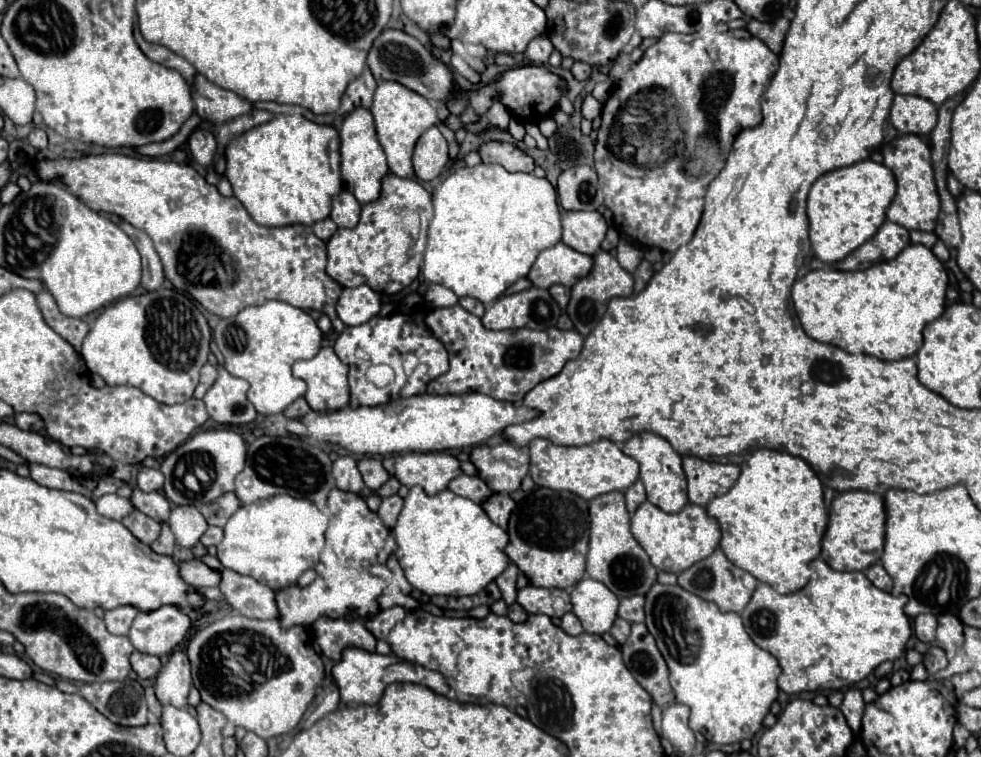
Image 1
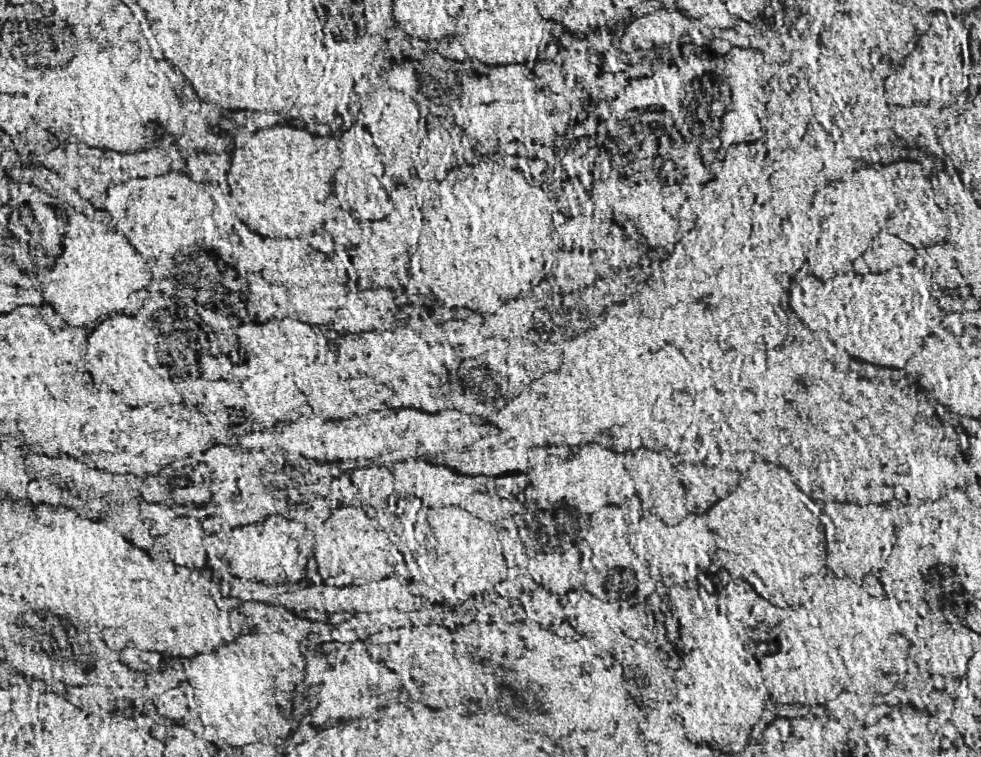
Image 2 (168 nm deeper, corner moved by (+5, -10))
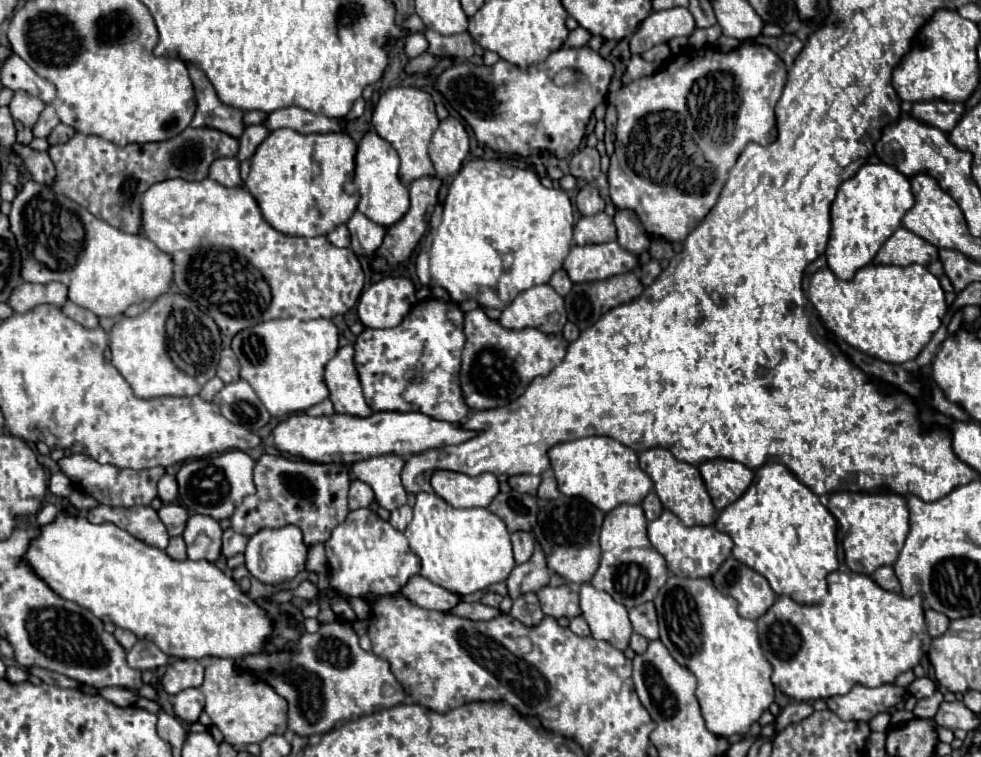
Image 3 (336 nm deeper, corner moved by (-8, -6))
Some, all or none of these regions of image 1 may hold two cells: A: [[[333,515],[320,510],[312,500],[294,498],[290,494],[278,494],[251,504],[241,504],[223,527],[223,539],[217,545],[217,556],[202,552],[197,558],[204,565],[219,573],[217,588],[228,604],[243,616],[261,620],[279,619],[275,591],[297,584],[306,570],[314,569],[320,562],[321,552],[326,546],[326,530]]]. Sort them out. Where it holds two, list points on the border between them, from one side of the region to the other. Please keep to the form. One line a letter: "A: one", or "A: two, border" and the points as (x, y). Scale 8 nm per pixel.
A: two, border (217, 556), (217, 559), (226, 567), (244, 575), (249, 575), (274, 591)

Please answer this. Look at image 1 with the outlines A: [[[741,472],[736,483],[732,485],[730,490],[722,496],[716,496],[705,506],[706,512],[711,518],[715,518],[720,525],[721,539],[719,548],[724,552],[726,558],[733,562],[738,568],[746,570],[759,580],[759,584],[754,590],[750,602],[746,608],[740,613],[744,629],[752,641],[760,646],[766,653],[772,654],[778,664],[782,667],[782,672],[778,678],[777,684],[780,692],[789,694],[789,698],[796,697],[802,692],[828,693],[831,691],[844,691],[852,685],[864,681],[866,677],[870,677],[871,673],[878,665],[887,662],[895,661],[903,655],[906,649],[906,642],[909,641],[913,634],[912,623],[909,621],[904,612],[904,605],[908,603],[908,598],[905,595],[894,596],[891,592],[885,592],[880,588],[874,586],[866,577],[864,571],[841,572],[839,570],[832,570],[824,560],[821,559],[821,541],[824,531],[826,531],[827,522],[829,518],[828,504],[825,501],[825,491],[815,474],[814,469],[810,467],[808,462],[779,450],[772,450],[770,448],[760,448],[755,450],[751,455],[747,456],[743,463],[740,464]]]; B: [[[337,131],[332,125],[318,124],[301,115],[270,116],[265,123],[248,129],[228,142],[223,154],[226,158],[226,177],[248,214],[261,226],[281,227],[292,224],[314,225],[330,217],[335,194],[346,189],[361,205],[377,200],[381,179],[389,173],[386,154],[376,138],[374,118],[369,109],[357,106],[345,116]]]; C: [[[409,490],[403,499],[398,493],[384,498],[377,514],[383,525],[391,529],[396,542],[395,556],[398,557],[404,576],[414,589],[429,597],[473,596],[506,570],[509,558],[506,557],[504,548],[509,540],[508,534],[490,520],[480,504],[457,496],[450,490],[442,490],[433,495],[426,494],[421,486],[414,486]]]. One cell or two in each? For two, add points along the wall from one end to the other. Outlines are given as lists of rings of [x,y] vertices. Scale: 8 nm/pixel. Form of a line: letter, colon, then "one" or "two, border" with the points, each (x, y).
A: two, border (819, 557), (808, 565), (808, 581), (795, 591), (784, 594), (767, 583), (759, 583)
B: two, border (339, 131), (340, 178), (343, 188)
C: two, border (403, 499), (401, 511), (394, 525), (390, 528)

